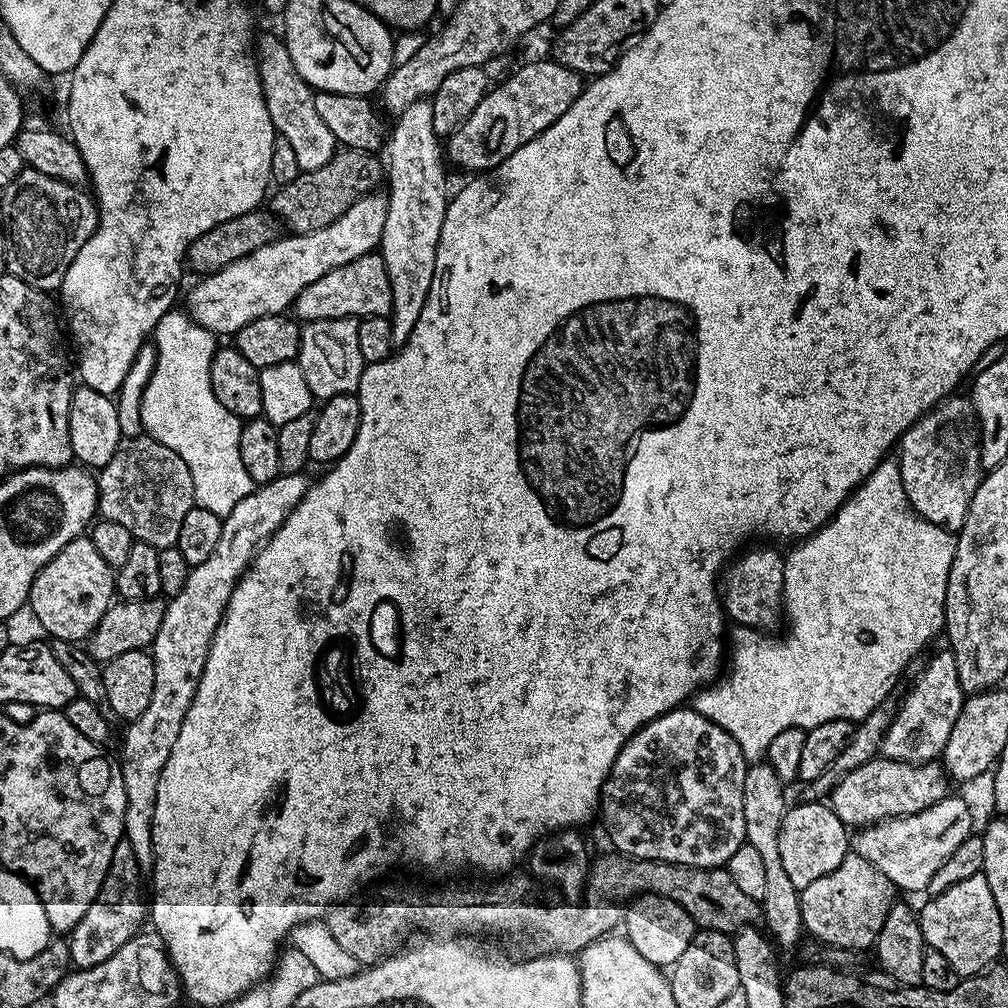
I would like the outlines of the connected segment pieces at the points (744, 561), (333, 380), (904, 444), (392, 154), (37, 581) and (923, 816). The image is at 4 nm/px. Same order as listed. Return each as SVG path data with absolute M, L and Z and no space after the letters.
M751 548L741 551L722 573L722 607L733 625L772 630L784 616L784 556L772 548Z
M355 316L333 320L310 320L300 330L300 354L298 363L302 374L306 374L306 386L310 386L313 397L323 402L338 394L355 393L365 370L365 362L358 351L358 326Z
M967 395L944 397L925 412L898 441L902 486L913 510L947 532L959 533L982 479L976 407Z
M431 99L412 102L395 120L396 125L393 128L391 125L386 138L388 210L386 226L382 226L378 255L384 259L386 274L390 278L392 342L399 346L408 341L414 326L420 322L420 317L425 315L428 307L430 282L434 282L438 238L442 234L450 191L448 180L444 177L446 156L442 151L442 140L434 130Z
M82 535L74 538L34 578L32 589L28 595L28 604L30 605L31 615L40 623L41 629L45 633L49 632L49 637L58 640L71 640L73 642L87 641L93 630L102 622L102 614L114 602L114 593L116 592L116 578L114 570L106 562L102 562L102 554L94 550L94 542L87 536Z
M949 794L918 814L895 816L866 825L851 837L850 848L855 855L878 866L901 893L923 893L938 866L942 866L942 862L946 862L946 858L950 858L950 854L954 854L954 850L958 850L973 832L972 812L967 802L960 796Z

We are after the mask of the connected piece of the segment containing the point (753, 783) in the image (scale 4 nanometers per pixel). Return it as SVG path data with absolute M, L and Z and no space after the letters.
M756 762L746 774L746 786L742 790L742 811L746 818L746 842L758 850L766 869L766 894L762 901L762 920L768 923L766 932L774 941L777 949L792 948L799 942L804 932L802 910L800 909L800 889L790 882L786 870L782 867L782 858L778 854L778 834L782 830L782 818L788 811L789 801L784 801L785 785L774 774L767 762Z

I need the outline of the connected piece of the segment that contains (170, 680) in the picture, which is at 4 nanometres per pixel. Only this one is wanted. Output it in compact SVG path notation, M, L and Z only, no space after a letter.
M286 472L274 477L269 484L262 484L253 487L250 494L246 494L246 498L242 498L242 502L238 502L238 506L234 506L234 510L230 510L230 514L222 519L222 534L218 537L218 542L214 545L213 552L210 553L210 558L206 558L206 562L195 565L189 571L186 578L186 586L182 586L182 590L177 596L171 597L167 601L164 617L162 618L162 626L158 630L158 634L154 638L154 642L150 646L150 655L154 662L154 694L150 694L150 706L146 706L146 710L142 710L140 717L131 721L127 725L128 728L124 732L124 749L121 750L120 756L118 755L118 763L120 766L120 773L122 774L122 782L126 786L126 818L124 819L124 839L130 842L130 847L134 849L134 858L138 858L138 866L142 870L148 870L152 867L152 851L154 850L154 842L152 841L152 823L154 822L154 802L158 798L158 778L162 774L162 766L166 766L166 762L170 758L170 750L174 746L174 742L178 742L178 730L182 730L182 722L186 718L186 710L190 710L190 702L194 702L194 694L198 690L198 682L202 678L202 670L206 666L206 658L210 654L210 646L214 634L220 625L220 619L224 616L226 606L232 597L232 591L236 588L236 583L240 581L241 576L247 570L249 564L256 557L257 552L260 551L265 540L269 540L277 530L286 522L286 518L294 510L294 506L298 506L298 502L308 493L310 487L310 480L307 480L307 475L304 472Z

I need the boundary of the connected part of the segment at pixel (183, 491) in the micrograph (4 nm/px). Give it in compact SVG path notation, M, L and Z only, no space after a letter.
M147 434L121 439L114 458L99 469L98 487L99 515L126 526L133 541L141 540L157 550L175 545L186 514L190 514L196 504L190 466L186 466L186 462L182 462L182 458L178 458L170 446Z

